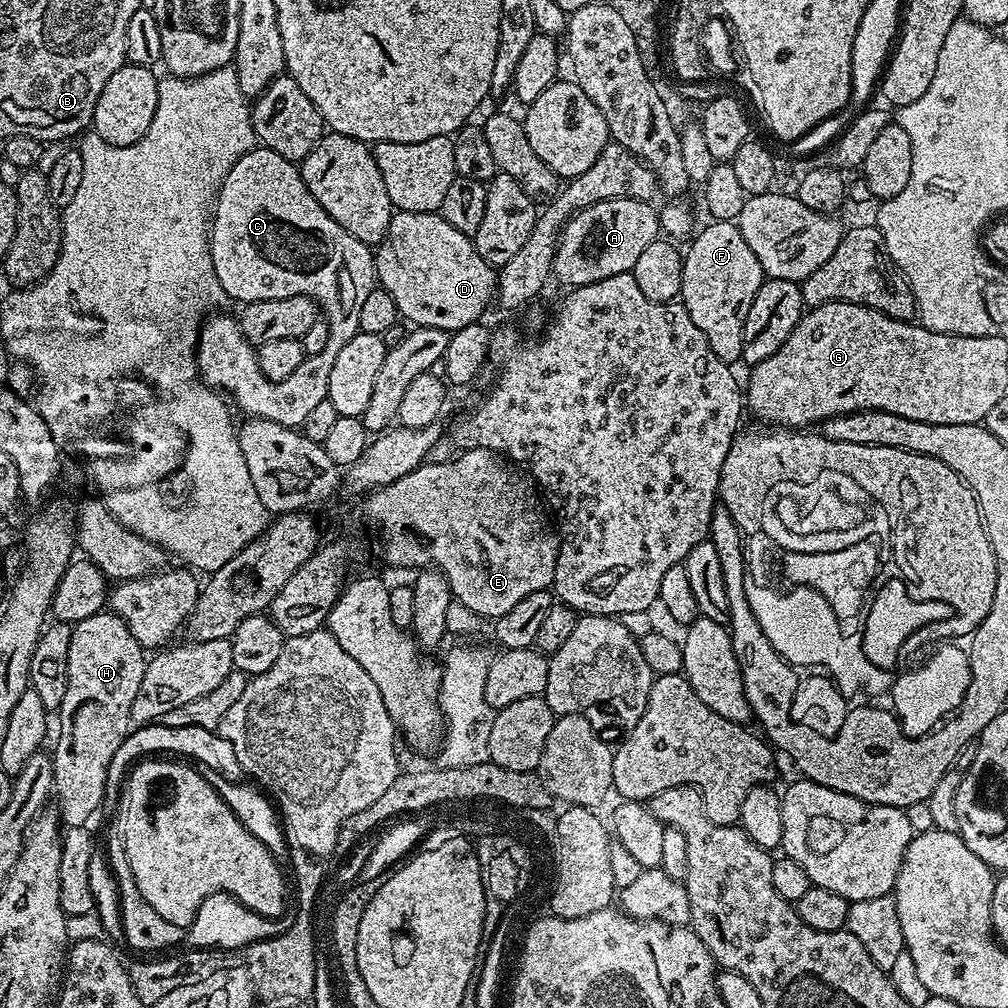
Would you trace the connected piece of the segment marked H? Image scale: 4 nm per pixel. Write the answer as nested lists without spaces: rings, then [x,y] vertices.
[[[103,610],[92,617],[83,618],[72,624],[72,633],[70,634],[70,654],[66,654],[66,695],[62,697],[62,706],[58,710],[60,716],[60,741],[56,744],[56,749],[51,749],[52,757],[52,782],[54,785],[54,804],[60,807],[58,816],[68,828],[83,828],[89,822],[88,819],[92,815],[101,811],[103,802],[103,791],[106,790],[107,768],[110,766],[111,758],[117,753],[118,748],[122,746],[127,739],[132,723],[132,707],[134,706],[134,698],[138,698],[138,686],[142,686],[142,674],[146,663],[146,650],[138,642],[138,638],[134,638],[134,634],[130,634],[130,626],[126,626],[126,622],[122,622],[122,618],[118,618],[110,610]]]

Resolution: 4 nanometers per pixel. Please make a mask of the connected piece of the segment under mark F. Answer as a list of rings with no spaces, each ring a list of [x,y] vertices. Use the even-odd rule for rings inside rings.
[[[712,220],[691,237],[688,252],[683,253],[684,269],[679,299],[694,318],[694,326],[706,334],[710,350],[729,366],[735,365],[742,354],[746,314],[754,302],[754,294],[765,282],[766,275],[758,258],[746,244],[736,222]]]

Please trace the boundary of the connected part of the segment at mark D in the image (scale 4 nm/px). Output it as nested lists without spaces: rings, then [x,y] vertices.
[[[399,210],[393,211],[392,221],[388,227],[388,232],[384,235],[384,240],[375,249],[376,258],[376,279],[379,287],[384,288],[390,294],[390,298],[394,298],[394,302],[398,306],[401,317],[406,321],[413,320],[413,325],[422,328],[437,328],[446,333],[454,333],[462,326],[470,326],[477,323],[481,319],[480,316],[488,308],[488,303],[493,303],[496,294],[496,281],[498,272],[495,267],[487,264],[486,261],[479,256],[478,250],[475,249],[473,241],[470,239],[469,233],[459,232],[454,230],[454,226],[450,226],[450,222],[446,222],[444,217],[435,212],[402,212]]]

